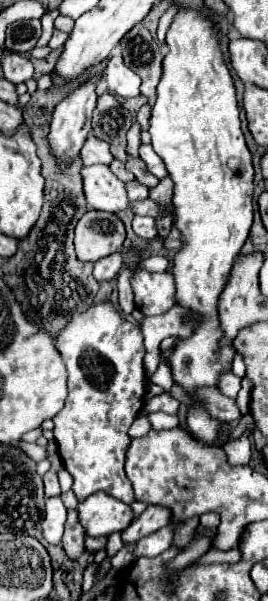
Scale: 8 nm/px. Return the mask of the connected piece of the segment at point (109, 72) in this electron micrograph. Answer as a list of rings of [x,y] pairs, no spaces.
[[[114,54],[108,60],[108,66],[104,70],[108,92],[120,98],[136,98],[140,96],[140,78],[124,64],[120,54]]]

